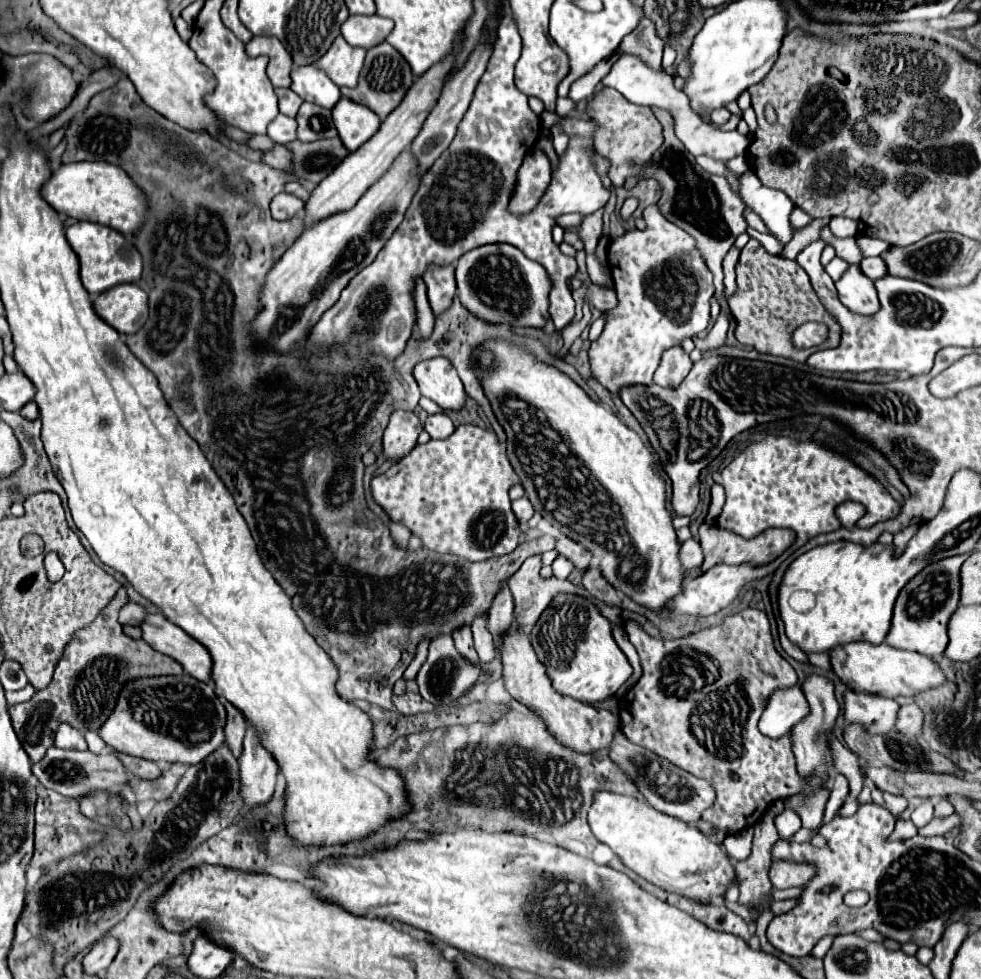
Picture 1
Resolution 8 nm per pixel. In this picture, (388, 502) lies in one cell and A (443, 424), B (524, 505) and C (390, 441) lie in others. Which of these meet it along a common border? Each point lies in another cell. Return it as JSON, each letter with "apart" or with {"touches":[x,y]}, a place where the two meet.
{"A":{"touches":[445,437]},"B":{"touches":[515,515]},"C":{"touches":[408,453]}}

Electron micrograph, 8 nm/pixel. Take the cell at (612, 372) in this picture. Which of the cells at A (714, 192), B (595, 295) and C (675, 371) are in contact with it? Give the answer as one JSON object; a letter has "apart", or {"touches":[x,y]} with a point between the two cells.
{"A":{"touches":[694,244]},"B":{"touches":[617,300]},"C":{"touches":[660,360]}}

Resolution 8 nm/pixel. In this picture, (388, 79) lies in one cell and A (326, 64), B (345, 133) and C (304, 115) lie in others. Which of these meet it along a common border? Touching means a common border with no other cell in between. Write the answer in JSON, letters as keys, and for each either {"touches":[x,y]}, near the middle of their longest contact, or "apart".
{"A":{"touches":[359,73]},"B":{"touches":[363,105]},"C":"apart"}

